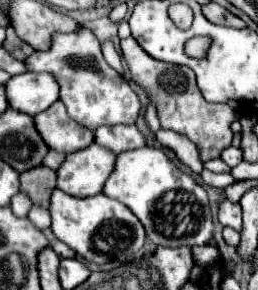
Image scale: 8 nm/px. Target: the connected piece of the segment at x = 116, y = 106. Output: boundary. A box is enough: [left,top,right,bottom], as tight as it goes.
[25,28,141,130]

